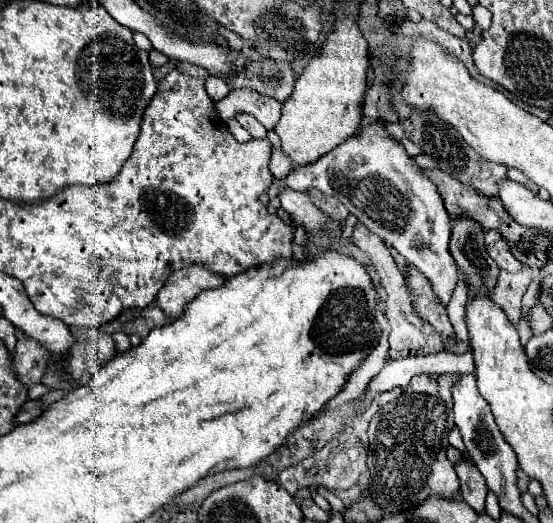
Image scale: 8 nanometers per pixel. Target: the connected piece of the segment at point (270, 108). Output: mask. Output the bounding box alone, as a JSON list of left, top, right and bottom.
[215,89,283,129]

